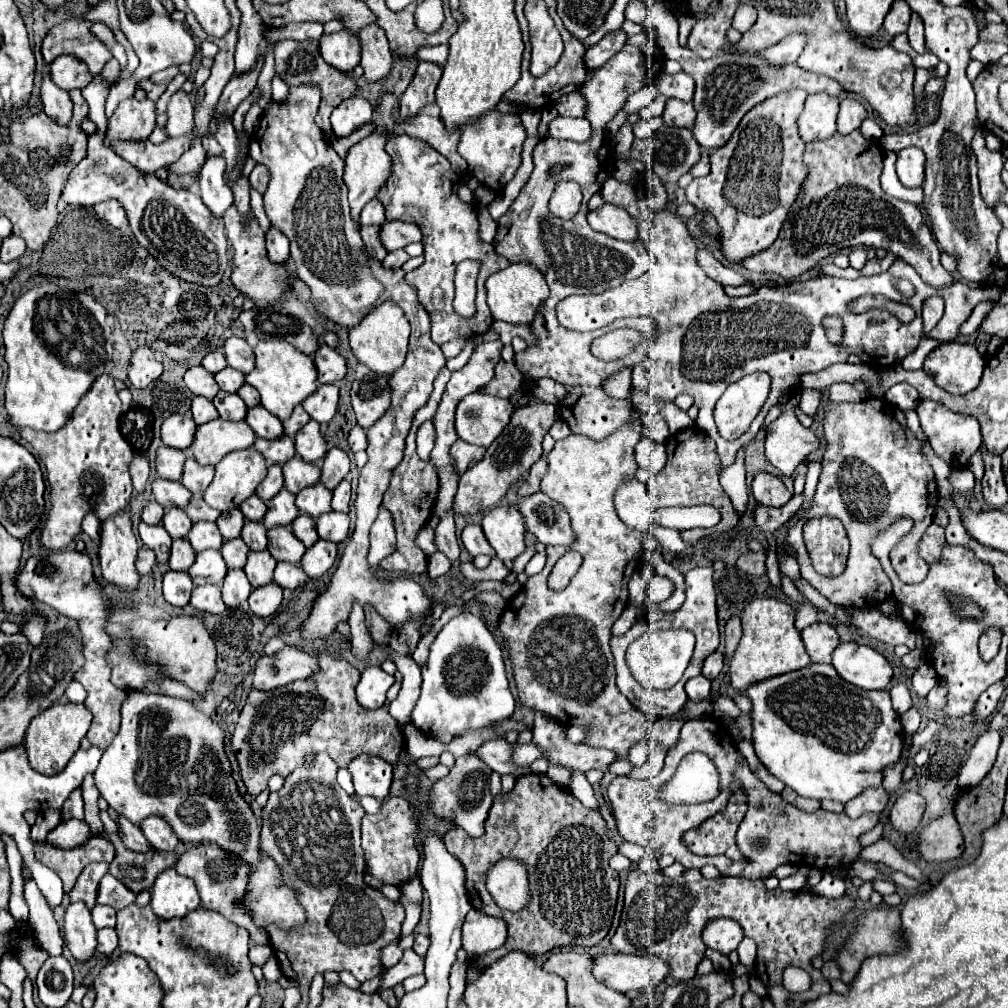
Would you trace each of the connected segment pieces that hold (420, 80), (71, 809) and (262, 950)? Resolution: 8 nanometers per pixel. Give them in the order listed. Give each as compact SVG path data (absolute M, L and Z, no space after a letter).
M418 62L416 74L406 88L406 92L400 98L400 116L398 120L410 120L418 114L420 108L428 106L434 102L434 90L438 86L438 80L442 76L442 66L432 64L432 62Z
M76 788L76 792L72 792L72 796L68 796L68 800L64 802L62 814L64 814L64 820L68 820L68 818L78 818L78 820L84 820L82 788Z
M252 944L250 946L250 960L252 960L252 964L256 964L256 966L262 966L262 964L266 964L268 962L268 958L272 958L274 956L274 952L272 952L272 948L270 946L258 946L258 944Z

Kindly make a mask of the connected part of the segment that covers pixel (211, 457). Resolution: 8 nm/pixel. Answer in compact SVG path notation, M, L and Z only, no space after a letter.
M212 420L210 424L202 424L196 430L196 440L188 448L200 464L218 464L222 456L232 450L250 448L256 440L256 434L246 422L228 422L228 420Z

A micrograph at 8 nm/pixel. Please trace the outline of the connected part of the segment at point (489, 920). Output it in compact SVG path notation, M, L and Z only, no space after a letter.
M470 910L462 928L462 940L464 950L468 956L480 956L488 950L500 948L504 944L506 922L488 914L482 914L480 910Z

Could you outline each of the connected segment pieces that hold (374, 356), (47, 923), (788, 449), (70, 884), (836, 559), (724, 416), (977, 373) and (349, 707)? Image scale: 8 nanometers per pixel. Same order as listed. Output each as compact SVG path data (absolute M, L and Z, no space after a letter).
M384 302L376 310L372 310L358 326L350 328L350 348L358 362L366 364L372 372L378 374L392 374L400 364L404 364L406 350L408 350L408 336L410 324L404 312L394 302Z
M28 880L24 884L24 898L26 898L28 908L30 908L28 924L34 928L40 946L50 956L60 956L62 954L62 946L64 946L62 930L60 930L58 922L54 920L54 914L48 908L48 904L46 904L44 896L40 894L40 890L38 890L34 880Z
M796 388L796 392L784 392L784 396L780 396L780 404L778 404L782 414L766 428L766 458L786 478L790 478L794 474L796 466L800 462L804 462L810 456L810 452L814 452L820 446L820 440L816 438L816 434L810 428L804 428L794 414L794 408L800 404L800 394L802 394L802 388Z
M92 836L88 838L86 844L70 850L56 848L48 842L40 842L40 844L34 844L34 852L36 852L36 860L42 860L44 866L52 868L62 878L64 892L70 892L74 888L84 866L92 862L110 864L114 860L112 844L100 836Z
M810 518L803 527L803 540L812 564L826 576L838 576L848 560L848 536L840 520Z
M756 372L734 382L716 402L714 418L722 438L734 440L748 430L770 392L770 376Z
M944 342L926 356L922 370L946 392L966 394L980 384L984 358L972 344Z
M324 650L318 656L318 664L318 674L310 678L296 680L274 692L252 690L248 694L232 734L232 750L250 796L258 796L266 790L270 776L288 776L314 752L328 752L338 766L348 766L360 754L380 756L390 764L398 762L404 748L404 736L400 736L388 706L366 710L354 696L360 670L330 650Z

